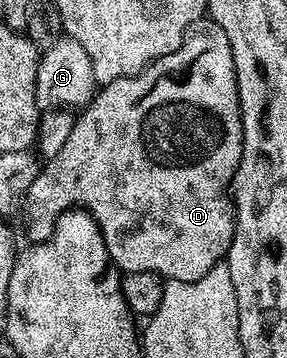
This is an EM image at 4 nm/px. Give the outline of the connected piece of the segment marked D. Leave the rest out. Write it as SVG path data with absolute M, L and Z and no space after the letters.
M208 18L198 20L185 31L183 42L175 50L171 50L171 54L163 54L163 58L147 65L139 74L119 78L104 85L93 99L80 109L79 115L81 117L77 116L73 121L71 134L67 134L67 142L63 142L63 150L59 150L55 158L47 161L25 191L23 212L25 210L25 232L30 236L28 238L30 241L47 239L53 233L53 224L57 217L62 212L75 207L84 208L93 217L93 221L97 223L105 239L110 261L125 274L157 272L166 281L195 282L228 257L235 227L231 185L241 161L243 130L241 129L241 107L237 97L235 62L231 54L231 42L227 42L227 34L223 34L223 26L219 26Z

